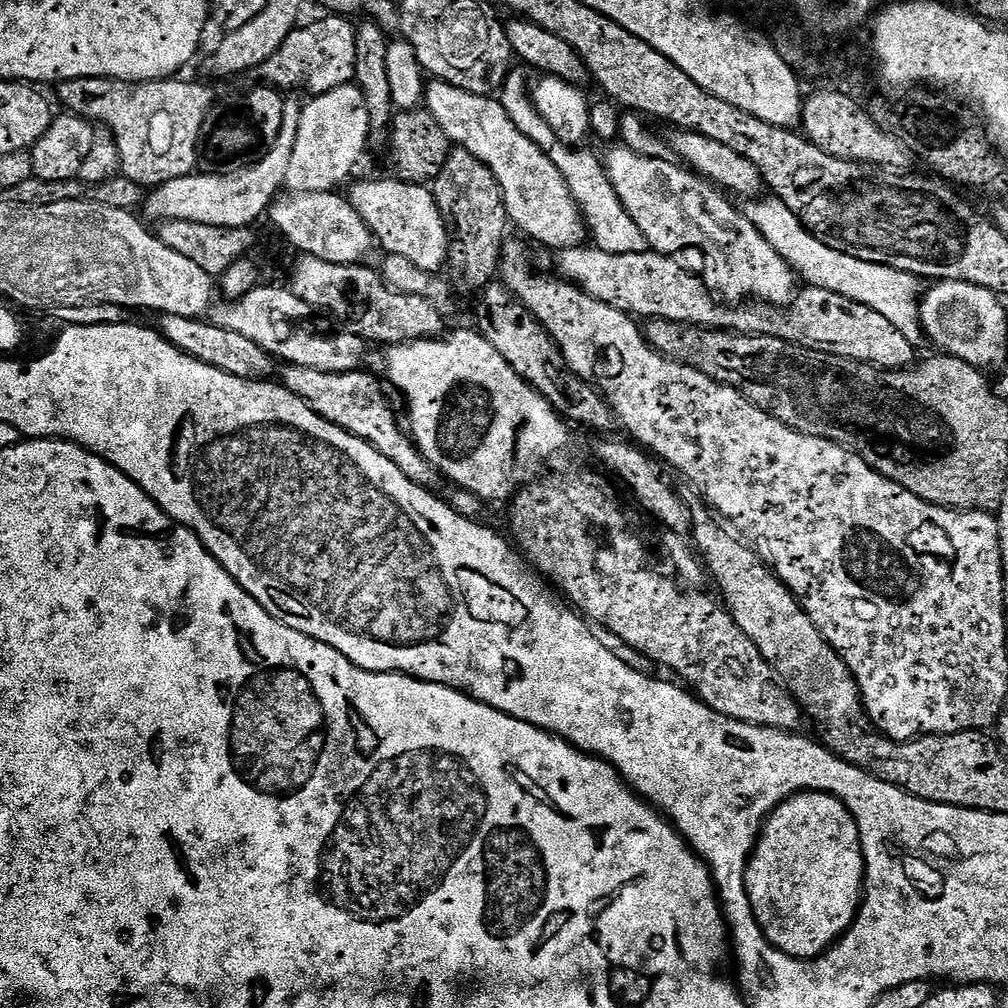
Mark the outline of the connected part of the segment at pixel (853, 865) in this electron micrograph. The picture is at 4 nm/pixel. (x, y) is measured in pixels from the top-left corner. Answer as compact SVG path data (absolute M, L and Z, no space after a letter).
M798 792L789 800L784 800L765 820L760 829L760 839L756 841L756 848L748 859L746 870L746 894L750 898L750 906L754 910L754 918L760 929L764 931L764 937L778 950L790 954L799 960L812 960L827 952L840 937L848 932L848 927L856 921L856 913L860 911L860 902L864 898L864 851L858 834L858 826L850 810L837 796L831 796L828 792Z

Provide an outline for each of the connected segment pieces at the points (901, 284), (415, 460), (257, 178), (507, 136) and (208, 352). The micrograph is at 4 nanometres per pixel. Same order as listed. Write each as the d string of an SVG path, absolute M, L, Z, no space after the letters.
M775 198L756 200L746 215L750 222L782 254L782 258L795 269L797 277L804 276L809 285L826 290L834 290L834 294L842 294L854 302L862 302L862 306L870 306L870 310L878 310L894 330L898 330L907 340L915 341L918 336L918 305L922 300L921 277L894 270L890 266L882 266L874 262L862 262L862 258L854 258L850 254L842 254L842 250L834 250L826 246L814 233L806 231L804 224L786 205Z
M285 363L282 368L282 383L286 390L306 401L319 416L334 422L334 426L346 430L352 436L362 438L367 444L374 446L378 454L390 458L390 462L394 462L394 466L398 466L402 474L410 478L410 482L429 490L435 489L435 484L442 480L440 473L421 454L405 425L396 421L396 412L392 409L391 402L384 397L383 390L376 385L375 376L364 371L359 368L342 373L320 373L309 367Z
M292 102L284 105L284 125L274 146L256 164L235 172L232 176L193 174L174 178L147 193L142 212L149 221L189 220L206 226L223 228L247 228L255 225L260 215L269 211L278 193L285 187L286 170L290 170L290 158L294 155L294 140L298 138L301 105Z
M433 79L432 85L426 88L426 110L446 130L446 138L451 140L458 148L465 148L478 162L485 164L498 178L498 186L504 195L504 205L511 227L520 232L525 232L532 240L552 247L552 250L561 248L579 248L585 243L586 238L585 217L580 211L580 206L571 196L570 187L557 168L534 141L526 134L522 134L495 95L483 96L482 94L468 93L464 89L455 88L454 85L439 79Z
M161 315L159 320L158 331L160 335L165 336L178 351L198 358L198 362L206 362L206 366L214 366L214 370L222 370L226 374L234 374L234 378L261 382L275 377L272 376L275 372L277 375L278 364L273 359L273 356L243 334L223 329L222 326L218 326L216 323L195 316Z

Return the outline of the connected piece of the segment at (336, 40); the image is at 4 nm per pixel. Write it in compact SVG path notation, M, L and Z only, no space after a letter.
M326 14L323 16L324 18L320 18L308 25L305 23L298 26L279 47L279 52L268 58L262 66L257 68L257 77L260 76L265 85L273 87L280 92L304 87L309 91L309 95L320 96L323 93L329 93L330 90L341 88L342 85L355 81L357 27L345 15Z

